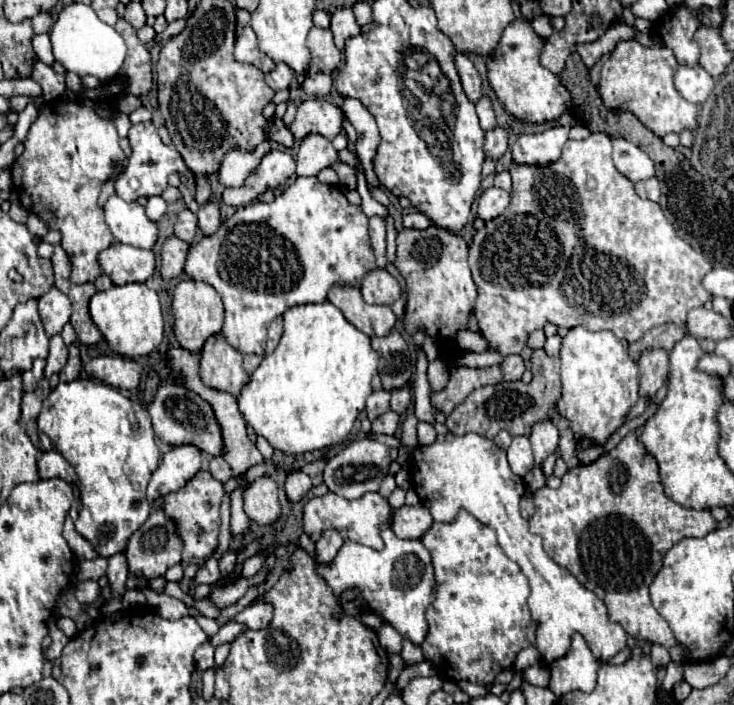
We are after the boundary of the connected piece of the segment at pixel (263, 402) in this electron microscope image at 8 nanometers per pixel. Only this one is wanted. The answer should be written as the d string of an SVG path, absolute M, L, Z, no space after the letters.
M329 301L291 307L285 311L285 331L277 349L263 357L261 365L251 375L251 381L243 387L239 395L239 411L247 425L253 427L255 435L265 437L273 449L287 455L299 455L341 443L351 433L357 415L365 409L377 363L379 355L371 349L369 337L353 327Z

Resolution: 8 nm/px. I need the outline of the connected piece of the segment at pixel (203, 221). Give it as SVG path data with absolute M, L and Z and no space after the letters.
M209 199L205 205L199 207L197 215L199 215L199 227L201 227L203 235L215 233L215 229L221 223L221 219L219 219L219 203L215 199Z

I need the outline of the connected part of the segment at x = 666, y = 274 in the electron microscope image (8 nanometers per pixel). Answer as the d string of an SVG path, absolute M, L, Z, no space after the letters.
M591 133L583 141L571 141L569 139L563 147L561 159L555 161L555 163L549 163L545 167L541 167L541 165L517 165L517 163L511 161L509 173L511 173L511 179L513 179L509 207L505 209L503 215L487 221L485 227L475 233L473 243L469 247L469 267L471 267L471 273L473 273L473 281L479 287L479 295L477 295L477 301L475 301L473 315L479 321L481 335L489 341L491 349L497 349L501 355L521 353L523 345L527 343L529 333L535 331L535 329L543 329L547 323L553 323L557 327L567 327L567 329L573 329L577 325L583 325L591 331L607 329L607 331L613 331L615 337L619 337L621 341L633 343L633 341L639 341L645 331L649 331L657 325L663 325L663 323L685 325L687 311L691 311L695 307L703 307L711 299L711 293L703 287L701 281L713 269L713 265L675 233L673 225L663 215L663 211L657 203L641 199L635 193L633 183L615 169L615 165L611 161L611 139L609 139L607 133Z

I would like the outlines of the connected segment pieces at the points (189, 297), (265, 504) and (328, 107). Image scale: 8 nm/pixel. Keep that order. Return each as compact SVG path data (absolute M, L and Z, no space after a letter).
M193 279L179 281L175 291L173 291L171 309L173 309L173 319L175 319L173 331L175 331L175 337L177 337L177 341L179 341L179 345L183 349L197 351L197 349L203 347L203 343L211 335L221 331L221 325L223 325L223 303L221 303L219 293L209 283L193 281Z
M259 477L245 489L245 513L259 525L273 525L279 521L279 487L271 477Z
M309 99L299 105L295 121L289 125L289 131L297 141L303 141L307 135L313 133L333 139L341 131L341 115L343 111L329 101Z

